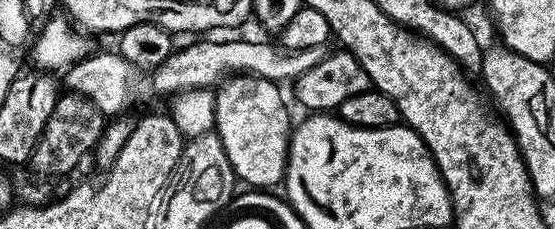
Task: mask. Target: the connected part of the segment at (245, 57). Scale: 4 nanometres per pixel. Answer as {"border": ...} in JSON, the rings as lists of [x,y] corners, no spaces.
{"border":[[[226,39],[223,43],[190,43],[183,51],[174,49],[167,59],[160,66],[150,71],[149,74],[138,67],[132,66],[124,56],[115,53],[113,50],[112,52],[102,51],[99,55],[90,53],[87,54],[86,58],[73,63],[71,67],[65,68],[66,83],[64,79],[64,87],[67,92],[88,97],[88,101],[92,101],[92,105],[96,105],[101,109],[103,115],[118,117],[125,112],[122,111],[125,107],[140,102],[150,90],[159,91],[160,94],[167,95],[167,97],[173,97],[180,91],[200,91],[217,88],[231,75],[255,75],[261,79],[271,79],[273,83],[282,85],[285,84],[285,79],[293,81],[300,78],[304,73],[308,73],[308,69],[312,69],[312,65],[320,65],[320,61],[324,61],[324,57],[328,53],[325,46],[289,51],[287,47],[283,47],[277,42],[274,43],[257,43],[254,39]]]}

